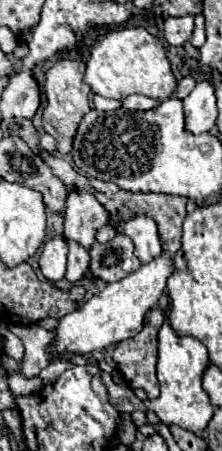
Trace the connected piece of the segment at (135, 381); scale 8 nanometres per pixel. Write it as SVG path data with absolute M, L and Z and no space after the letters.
M153 308L145 316L143 330L117 344L113 350L113 360L131 388L141 388L147 392L149 400L159 396L159 382L155 376L157 364L157 332L163 324L163 312Z

